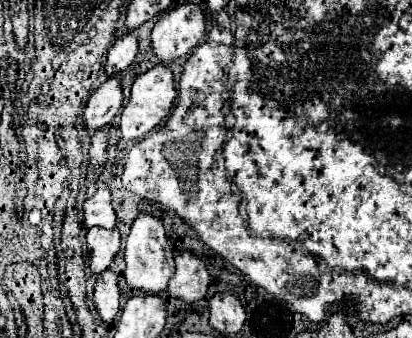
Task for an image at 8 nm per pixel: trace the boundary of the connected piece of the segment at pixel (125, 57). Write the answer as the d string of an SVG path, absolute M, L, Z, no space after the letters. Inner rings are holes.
M132 33L120 37L108 51L108 63L106 63L106 75L112 77L120 71L124 71L136 57L138 51L138 41Z

